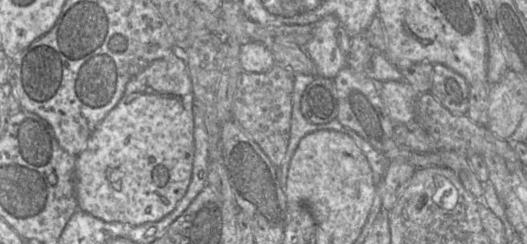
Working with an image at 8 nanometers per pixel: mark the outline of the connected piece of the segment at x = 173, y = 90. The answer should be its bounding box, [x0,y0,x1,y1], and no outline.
[75,50,195,226]

